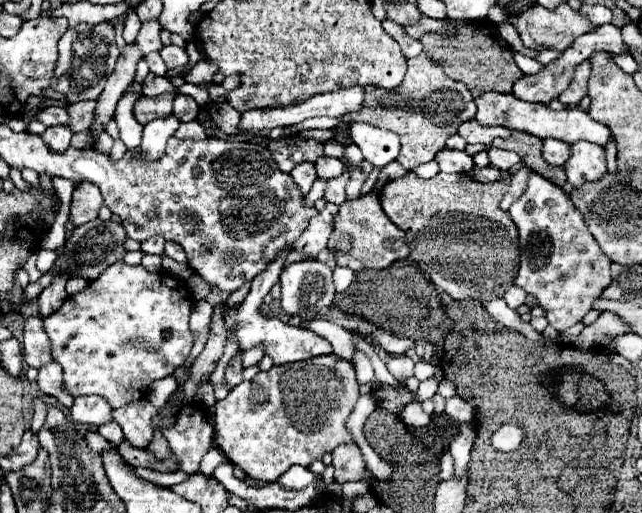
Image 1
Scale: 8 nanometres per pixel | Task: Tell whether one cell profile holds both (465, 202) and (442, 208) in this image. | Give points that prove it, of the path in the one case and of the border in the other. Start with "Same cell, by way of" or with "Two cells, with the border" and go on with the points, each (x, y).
Same cell, by way of (454, 199)

